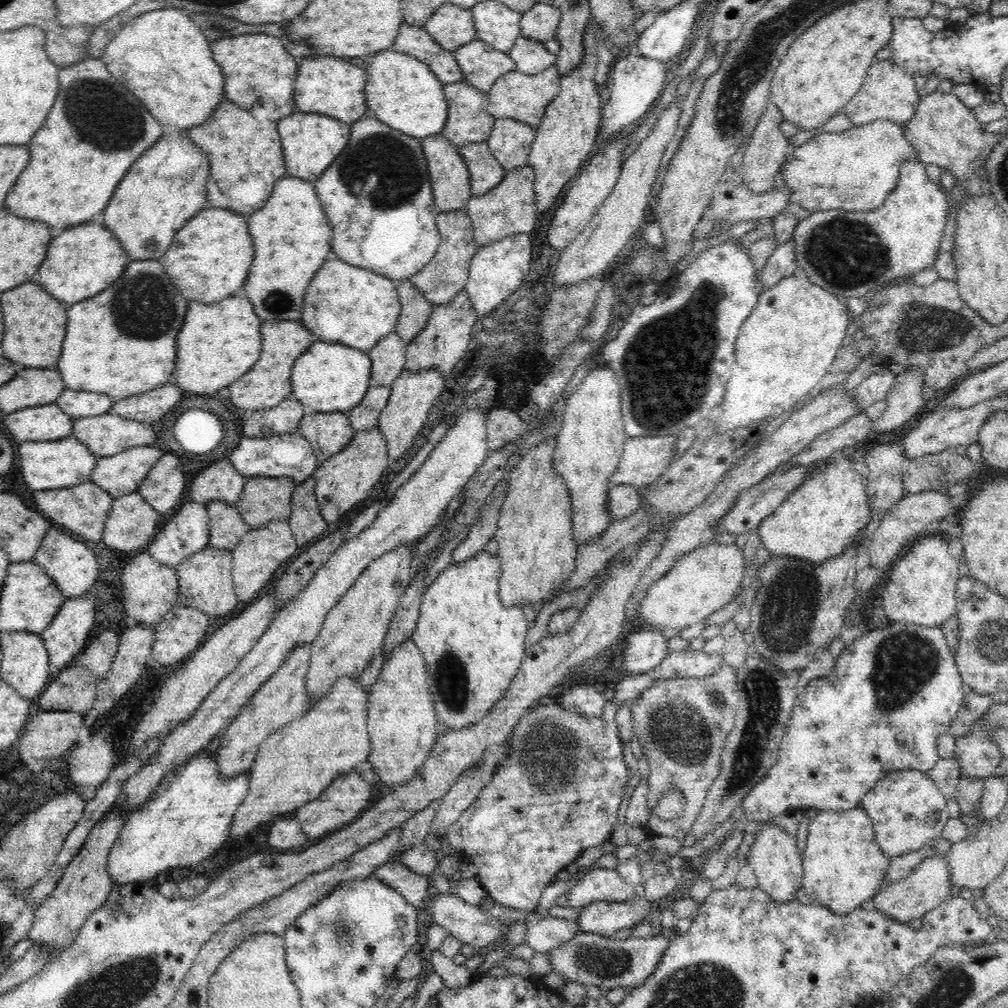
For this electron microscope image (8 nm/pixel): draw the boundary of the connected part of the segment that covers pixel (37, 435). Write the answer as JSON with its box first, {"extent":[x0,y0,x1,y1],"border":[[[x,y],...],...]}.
{"extent":[4,403,74,442],"border":[[[50,403],[6,413],[4,426],[18,442],[52,441],[72,435],[74,419],[56,403]]]}

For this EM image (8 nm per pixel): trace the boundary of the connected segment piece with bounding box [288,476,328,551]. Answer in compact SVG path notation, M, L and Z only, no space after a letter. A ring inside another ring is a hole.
M310 476L308 480L298 484L292 494L292 512L288 521L300 551L317 539L320 534L324 534L328 528L314 489L315 477Z

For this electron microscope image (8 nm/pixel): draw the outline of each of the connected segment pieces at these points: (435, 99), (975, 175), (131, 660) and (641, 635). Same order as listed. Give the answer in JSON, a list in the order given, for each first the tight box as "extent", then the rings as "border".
[{"extent":[366,49,448,140],"border":[[[392,49],[380,50],[366,56],[366,100],[369,115],[408,136],[420,140],[442,132],[448,120],[448,102],[443,83],[427,64],[417,58]]]},{"extent":[902,91,1005,196],"border":[[[934,91],[921,98],[912,120],[902,125],[902,128],[905,138],[917,151],[920,162],[936,164],[950,172],[955,182],[962,185],[967,196],[991,194],[986,182],[984,162],[1004,138],[1005,133],[986,132],[972,110],[968,109],[954,93],[941,94]]]},{"extent":[84,625,155,727],"border":[[[138,625],[135,628],[126,628],[120,635],[120,644],[114,662],[110,666],[110,670],[97,681],[96,698],[93,705],[92,713],[86,716],[84,724],[88,727],[94,726],[96,717],[104,716],[113,709],[119,707],[120,700],[125,694],[138,682],[138,679],[148,664],[148,656],[152,654],[152,647],[155,641],[155,628],[145,625]]]},{"extent":[618,630,670,676],"border":[[[660,630],[632,632],[629,638],[621,643],[626,645],[623,649],[624,668],[618,672],[620,676],[638,675],[652,670],[670,652],[669,641],[662,636]]]}]

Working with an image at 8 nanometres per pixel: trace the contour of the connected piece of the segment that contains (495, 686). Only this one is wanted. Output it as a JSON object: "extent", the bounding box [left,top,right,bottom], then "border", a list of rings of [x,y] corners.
{"extent":[413,549,528,730],"border":[[[484,549],[462,563],[452,563],[425,591],[413,641],[426,661],[428,684],[439,724],[447,730],[460,730],[480,722],[502,699],[518,674],[526,648],[528,622],[522,606],[504,606],[500,599],[501,560]]]}

